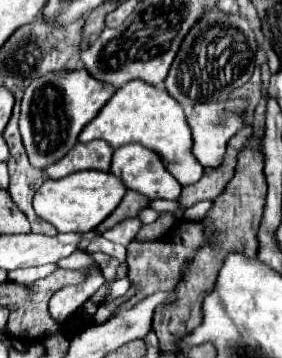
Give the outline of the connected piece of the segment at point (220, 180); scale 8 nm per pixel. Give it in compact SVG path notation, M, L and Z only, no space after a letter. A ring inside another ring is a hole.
M252 126L242 128L240 132L236 132L228 146L226 146L226 154L224 154L224 162L218 168L204 168L202 178L192 184L192 186L182 186L182 194L178 198L178 204L182 210L202 202L202 200L214 200L224 186L228 184L228 178L234 176L234 166L236 166L236 154L238 150L244 146L244 140L252 134Z

